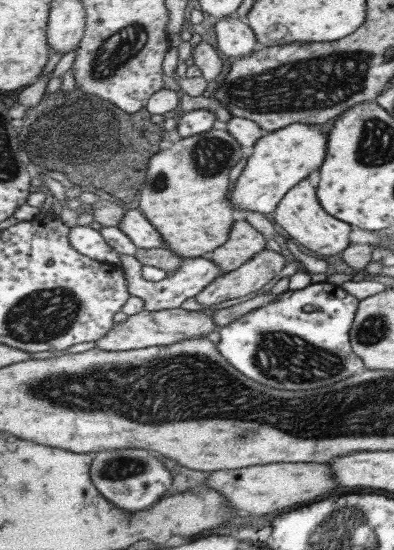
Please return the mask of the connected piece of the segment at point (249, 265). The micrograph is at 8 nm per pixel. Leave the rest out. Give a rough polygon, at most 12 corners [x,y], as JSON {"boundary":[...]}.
{"boundary":[[264,248],[194,296],[207,309],[267,284],[285,264]]}

